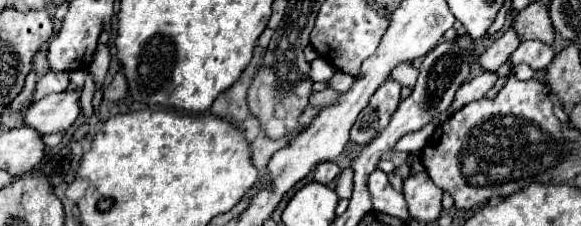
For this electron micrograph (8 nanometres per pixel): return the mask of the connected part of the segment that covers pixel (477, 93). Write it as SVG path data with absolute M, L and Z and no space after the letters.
M484 71L482 75L466 81L466 83L458 89L458 93L456 93L456 97L454 97L454 103L452 103L452 109L456 111L456 109L462 109L462 107L464 107L466 103L470 103L470 101L482 99L482 97L488 93L488 89L492 89L492 85L494 85L496 81L498 81L498 75L496 75L494 71Z

